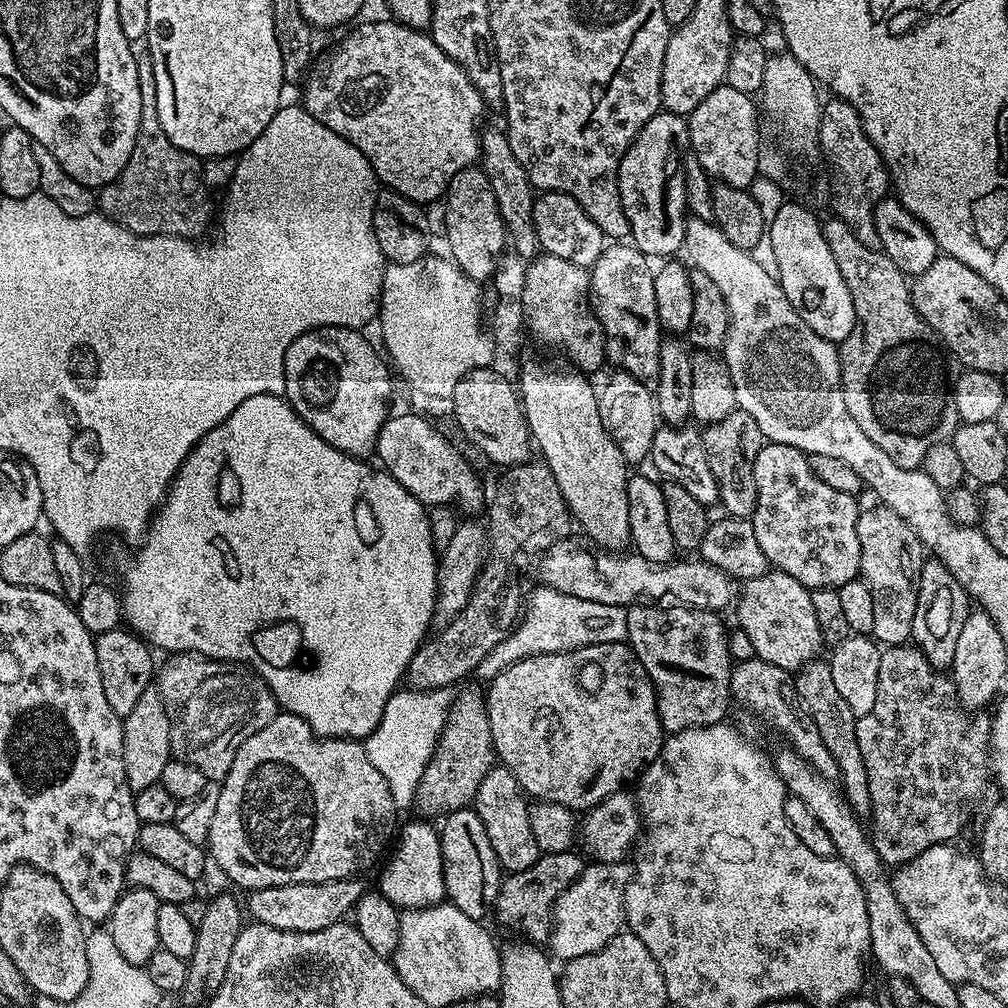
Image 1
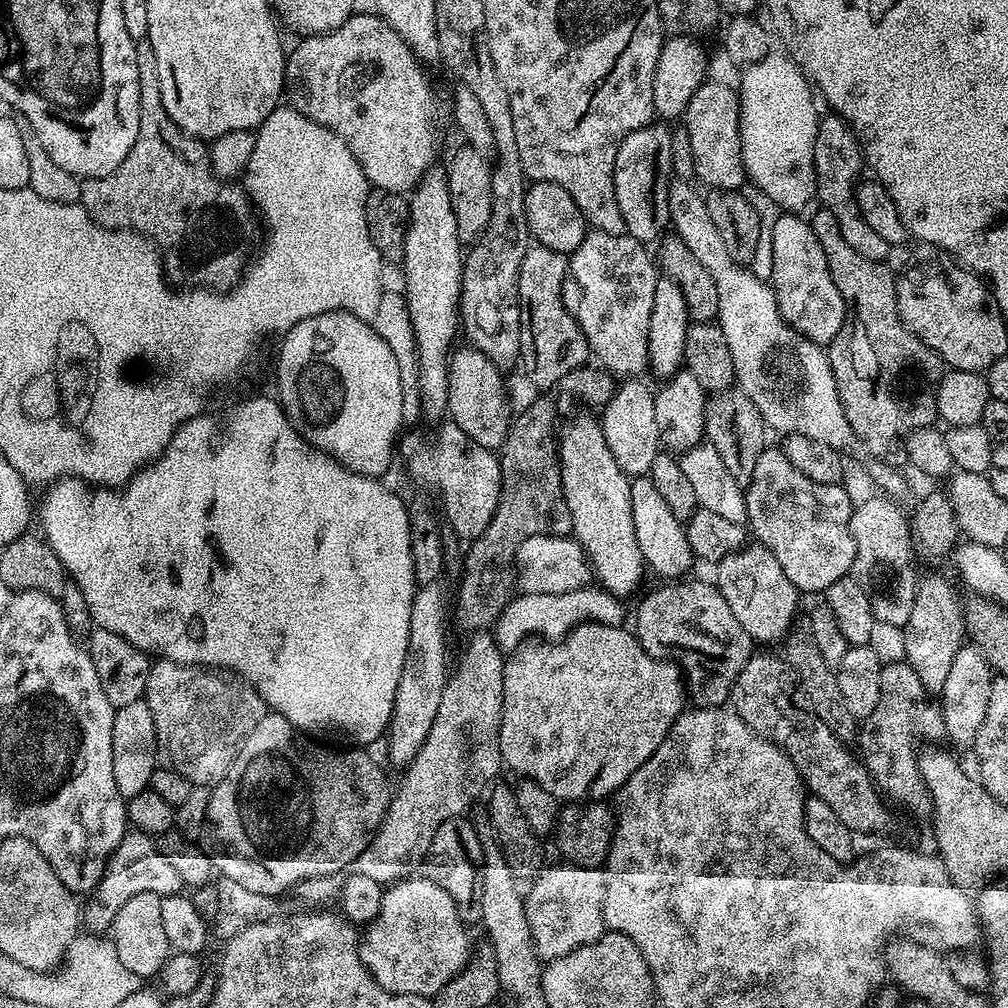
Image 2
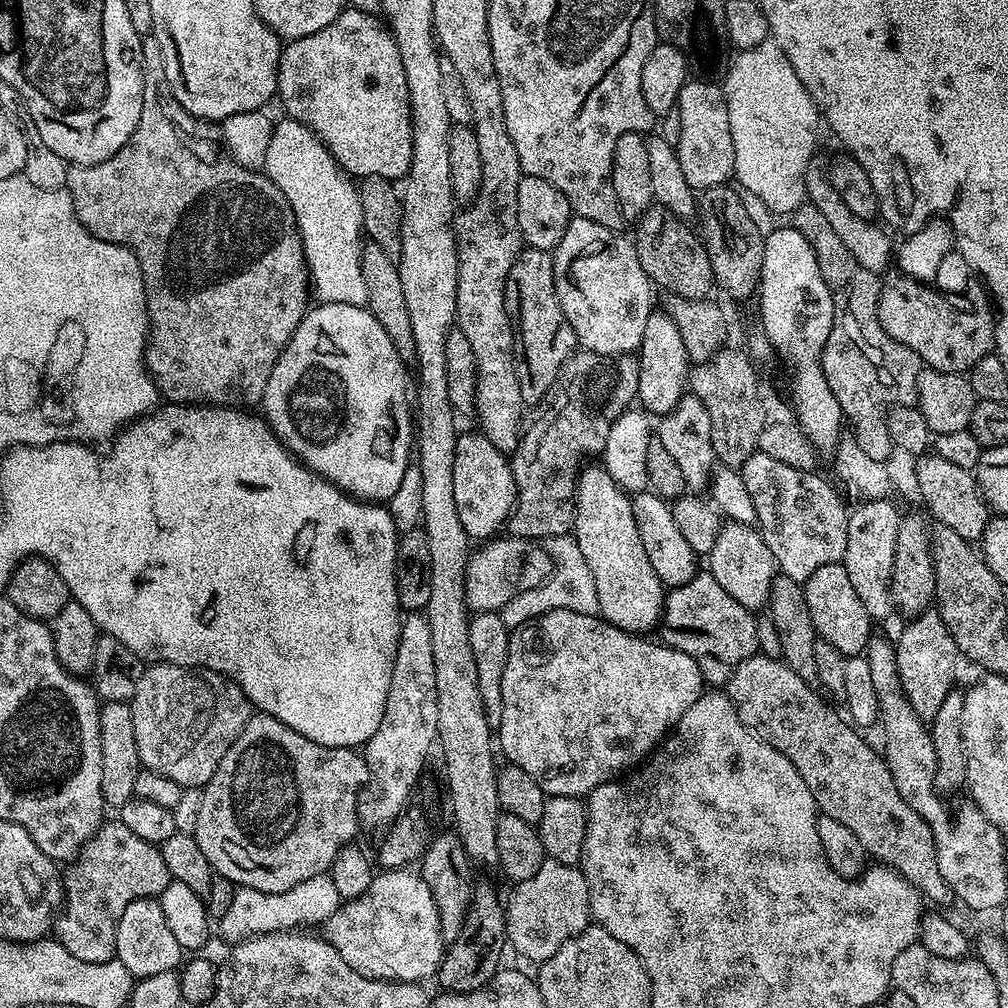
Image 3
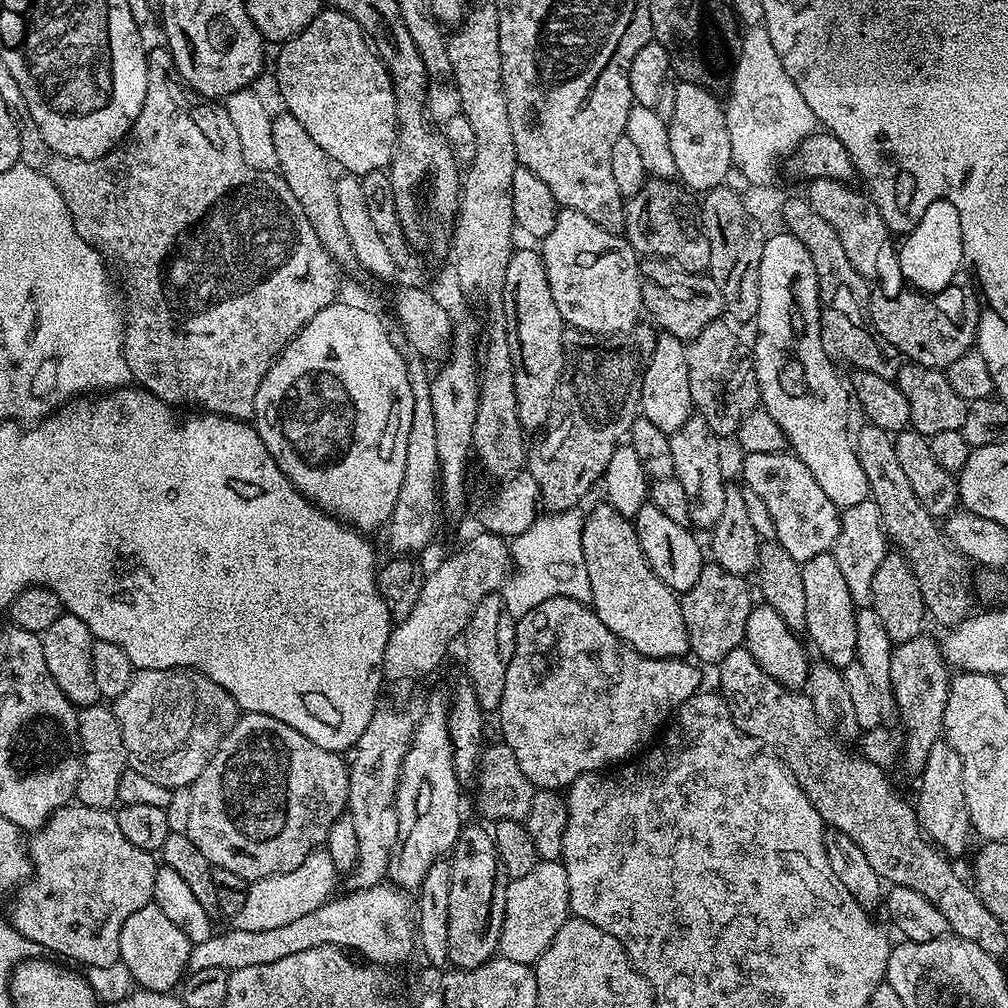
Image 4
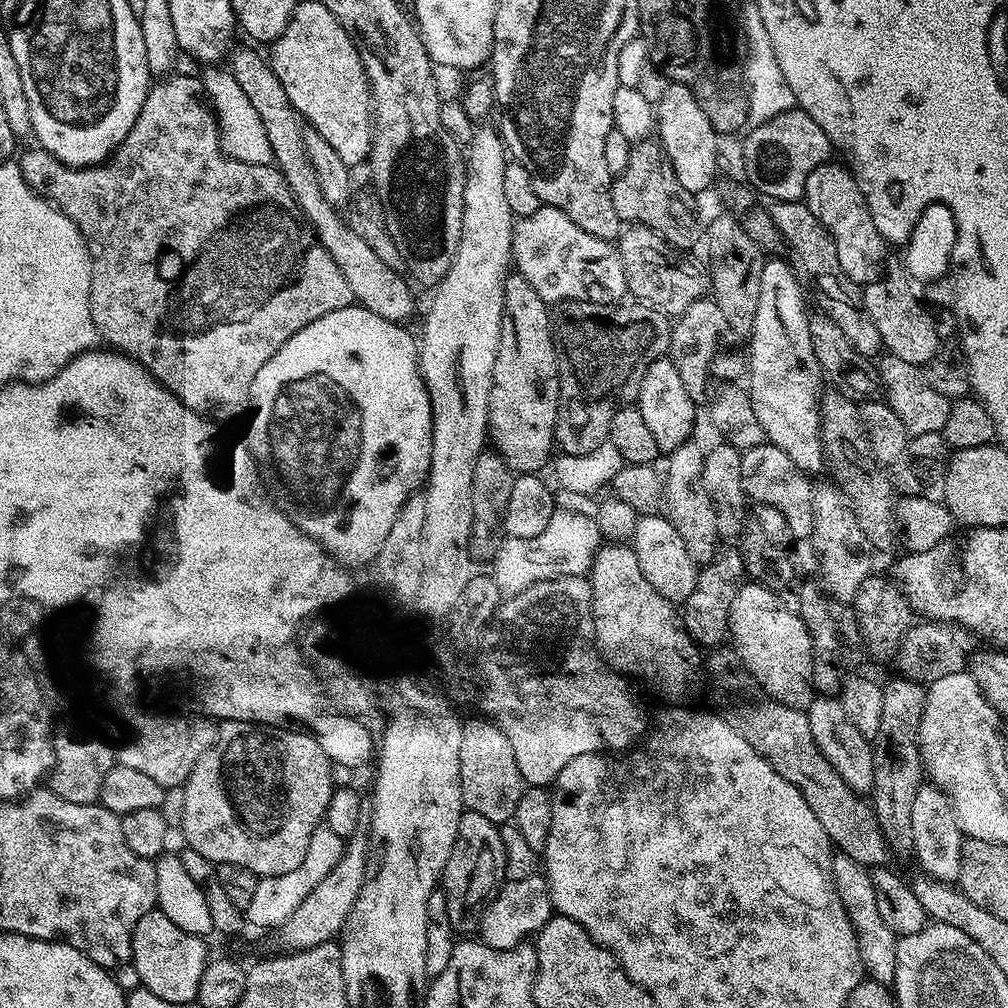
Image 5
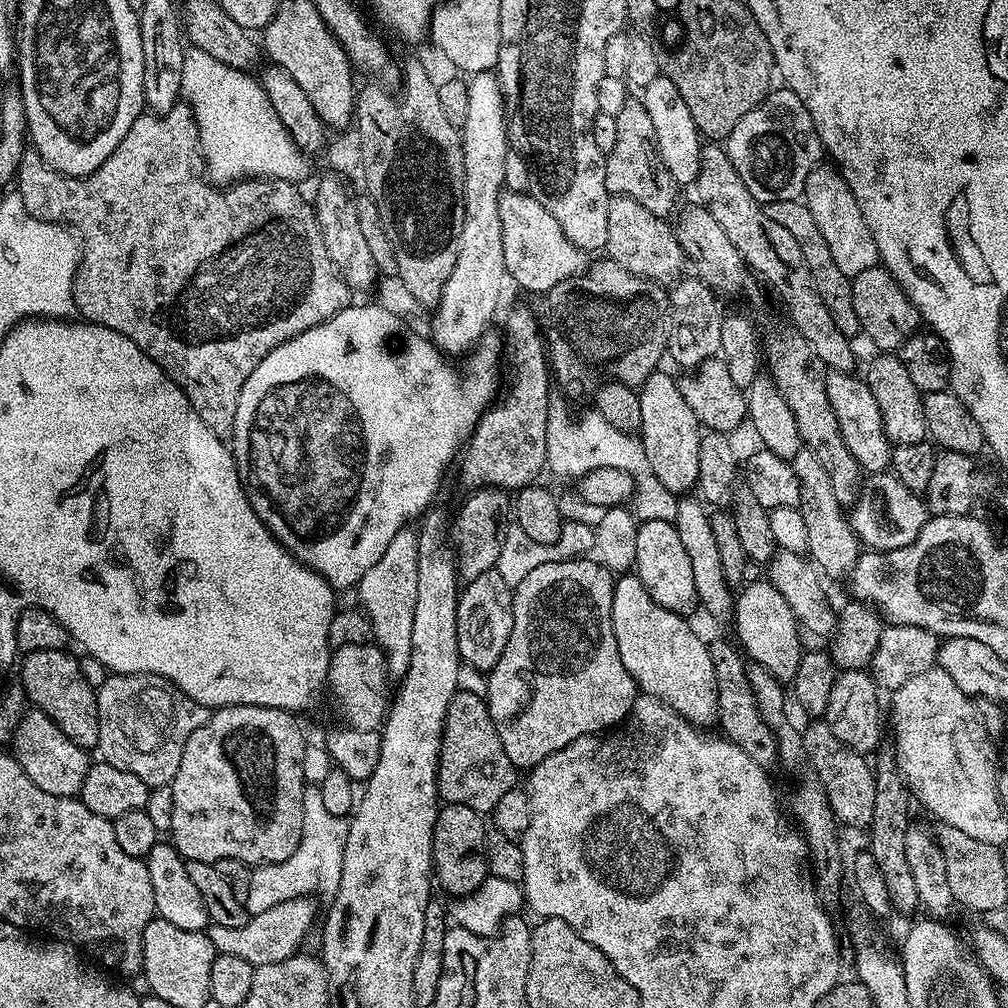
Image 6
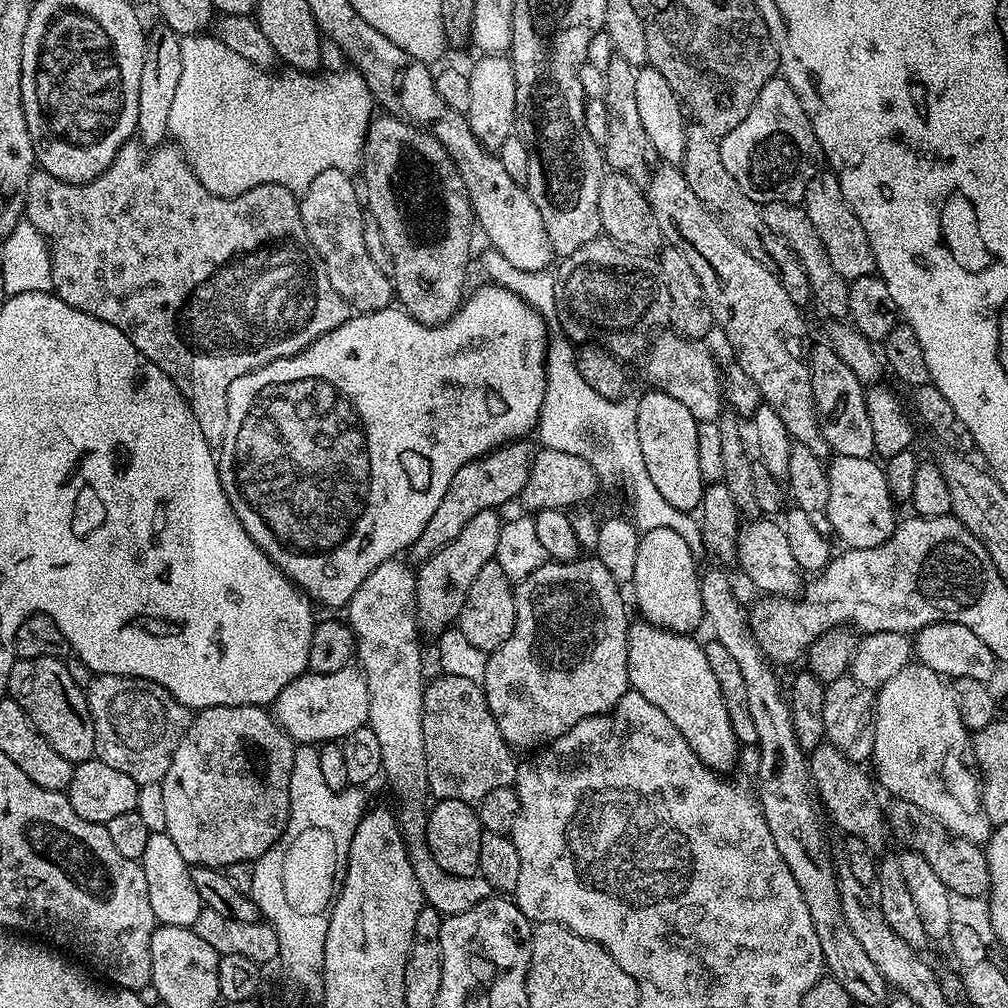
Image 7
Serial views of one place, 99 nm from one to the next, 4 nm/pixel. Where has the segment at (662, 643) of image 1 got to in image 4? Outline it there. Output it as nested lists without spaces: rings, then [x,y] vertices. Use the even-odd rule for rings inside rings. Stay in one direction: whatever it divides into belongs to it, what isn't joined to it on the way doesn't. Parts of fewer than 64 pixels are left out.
[[[708,562],[698,574],[698,582],[694,582],[692,589],[683,593],[680,609],[686,622],[688,646],[691,655],[696,655],[695,659],[701,665],[719,665],[720,660],[730,654],[730,650],[744,644],[747,616],[754,607],[747,583],[749,581],[745,577],[730,574],[730,570],[721,564]]]

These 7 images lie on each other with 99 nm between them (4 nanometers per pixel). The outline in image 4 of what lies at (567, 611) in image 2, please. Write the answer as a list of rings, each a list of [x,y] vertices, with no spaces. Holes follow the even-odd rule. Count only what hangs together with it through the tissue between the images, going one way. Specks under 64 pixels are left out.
[[[580,510],[570,512],[551,512],[541,515],[521,536],[511,537],[510,564],[514,571],[509,575],[502,595],[506,610],[514,618],[530,614],[534,606],[546,602],[550,598],[569,596],[575,600],[591,601],[590,574],[586,574],[586,558],[582,554],[582,532],[584,530],[585,513]]]

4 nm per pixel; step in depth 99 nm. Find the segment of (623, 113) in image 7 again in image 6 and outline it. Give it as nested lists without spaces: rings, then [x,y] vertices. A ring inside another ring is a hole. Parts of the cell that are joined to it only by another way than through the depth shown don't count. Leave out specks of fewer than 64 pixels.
[[[636,98],[629,99],[628,105],[616,115],[616,125],[618,139],[614,144],[614,150],[606,156],[606,186],[609,193],[612,196],[634,198],[634,202],[646,206],[646,210],[650,210],[650,214],[655,216],[671,217],[671,212],[677,211],[678,185],[662,162],[656,145],[654,122],[650,119],[650,114],[646,114],[644,103]]]

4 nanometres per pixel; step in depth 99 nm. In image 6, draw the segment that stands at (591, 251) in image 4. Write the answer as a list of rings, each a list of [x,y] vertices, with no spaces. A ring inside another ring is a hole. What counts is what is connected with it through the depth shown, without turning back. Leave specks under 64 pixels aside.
[[[505,191],[500,205],[502,218],[502,250],[504,251],[504,271],[520,288],[528,292],[547,294],[558,282],[571,280],[581,271],[585,257],[581,249],[572,245],[570,238],[562,232],[562,226],[530,194]]]

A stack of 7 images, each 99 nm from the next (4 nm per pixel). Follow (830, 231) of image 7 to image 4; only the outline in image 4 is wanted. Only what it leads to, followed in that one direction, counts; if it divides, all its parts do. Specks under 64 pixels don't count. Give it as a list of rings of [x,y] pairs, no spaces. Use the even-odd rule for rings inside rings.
[[[812,178],[807,181],[808,205],[830,226],[834,226],[834,234],[842,241],[842,250],[846,250],[846,258],[850,258],[850,266],[865,281],[877,284],[879,291],[886,296],[897,296],[905,291],[906,281],[902,267],[899,265],[897,245],[892,245],[893,233],[889,232],[882,214],[872,205],[871,199],[863,191],[855,192],[855,187],[842,184],[838,180],[822,180]]]

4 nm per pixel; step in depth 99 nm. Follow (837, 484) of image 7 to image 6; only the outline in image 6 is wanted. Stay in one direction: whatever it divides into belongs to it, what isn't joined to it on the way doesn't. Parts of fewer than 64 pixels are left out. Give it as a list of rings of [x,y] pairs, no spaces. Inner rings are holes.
[[[876,474],[863,485],[862,495],[850,508],[852,528],[865,549],[878,552],[910,546],[930,518],[927,503],[917,493],[906,490],[894,474]]]

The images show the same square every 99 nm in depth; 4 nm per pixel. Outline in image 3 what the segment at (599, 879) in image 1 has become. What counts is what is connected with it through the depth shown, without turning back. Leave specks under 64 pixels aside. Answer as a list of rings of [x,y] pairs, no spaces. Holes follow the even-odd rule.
[[[545,859],[534,878],[526,878],[511,890],[512,897],[506,900],[506,940],[510,948],[528,960],[549,960],[562,942],[590,927],[588,887],[579,867]]]

